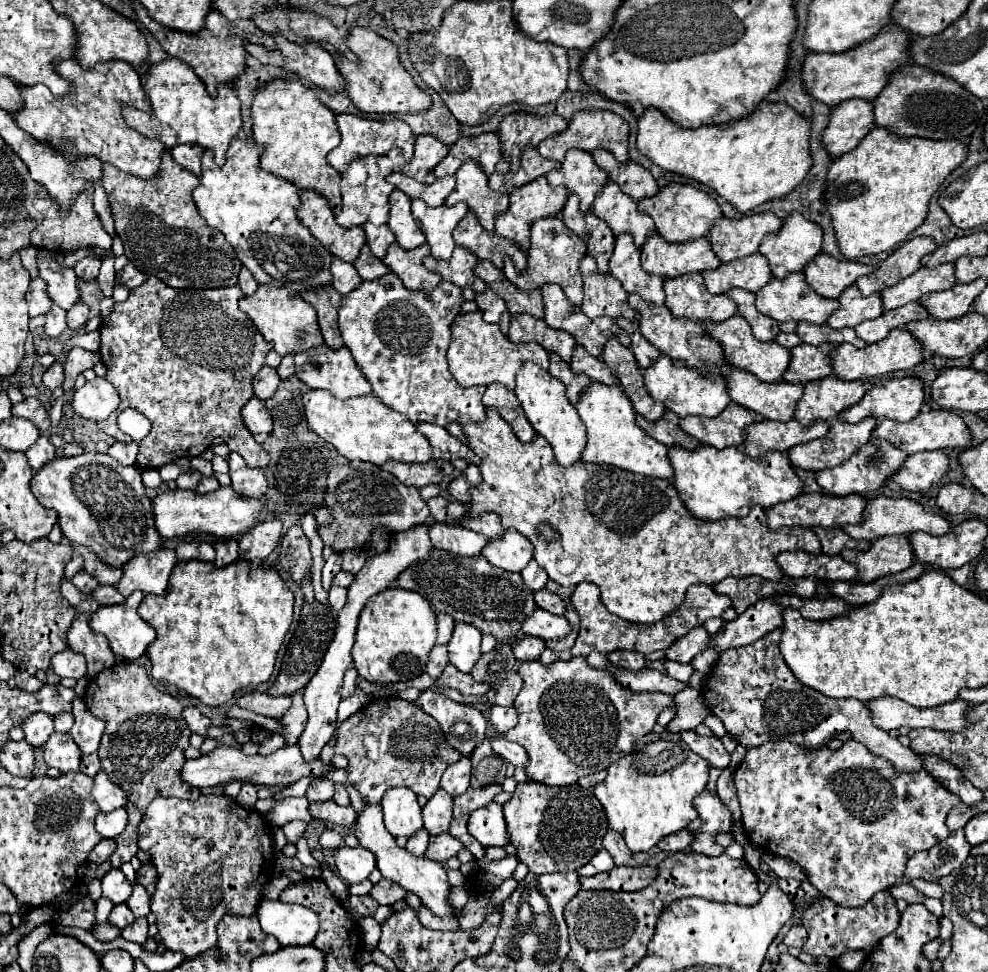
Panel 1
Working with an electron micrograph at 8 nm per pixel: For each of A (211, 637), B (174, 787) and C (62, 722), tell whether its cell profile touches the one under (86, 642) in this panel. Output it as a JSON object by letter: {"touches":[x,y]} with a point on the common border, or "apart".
{"A":"apart","B":{"touches":[104,669]},"C":"apart"}

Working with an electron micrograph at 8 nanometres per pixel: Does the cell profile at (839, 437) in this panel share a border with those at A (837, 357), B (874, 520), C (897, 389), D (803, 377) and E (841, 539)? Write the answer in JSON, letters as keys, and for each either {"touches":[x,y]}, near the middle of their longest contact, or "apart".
{"A":"apart","B":"apart","C":{"touches":[858,421]},"D":"apart","E":"apart"}

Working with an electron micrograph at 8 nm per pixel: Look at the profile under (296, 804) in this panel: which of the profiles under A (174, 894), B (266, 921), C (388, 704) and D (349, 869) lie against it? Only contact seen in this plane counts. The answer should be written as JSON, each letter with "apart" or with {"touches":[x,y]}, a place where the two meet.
{"A":{"touches":[267,822]},"B":"apart","C":"apart","D":"apart"}

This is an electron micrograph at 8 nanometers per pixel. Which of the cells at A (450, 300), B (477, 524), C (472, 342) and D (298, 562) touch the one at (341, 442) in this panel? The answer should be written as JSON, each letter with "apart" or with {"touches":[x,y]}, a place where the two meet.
{"A":{"touches":[392,408]},"B":"apart","C":"apart","D":"apart"}

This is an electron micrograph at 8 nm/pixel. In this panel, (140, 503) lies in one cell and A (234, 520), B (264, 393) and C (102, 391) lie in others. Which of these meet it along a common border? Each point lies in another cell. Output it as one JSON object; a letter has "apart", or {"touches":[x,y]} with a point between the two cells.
{"A":{"touches":[154,521]},"B":"apart","C":"apart"}

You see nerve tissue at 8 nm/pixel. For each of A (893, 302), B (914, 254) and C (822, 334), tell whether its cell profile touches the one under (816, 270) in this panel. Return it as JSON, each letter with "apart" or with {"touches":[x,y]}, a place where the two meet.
{"A":"apart","B":{"touches":[863,275]},"C":"apart"}

